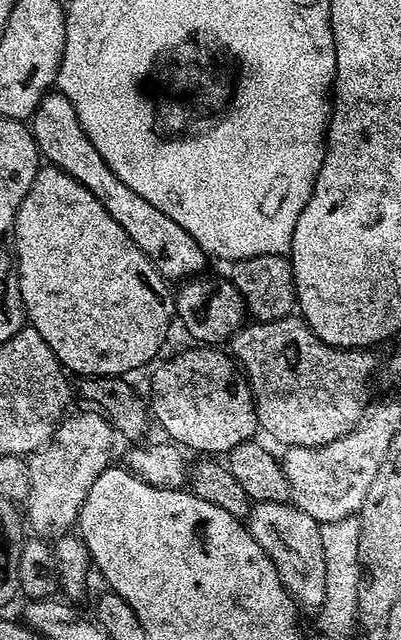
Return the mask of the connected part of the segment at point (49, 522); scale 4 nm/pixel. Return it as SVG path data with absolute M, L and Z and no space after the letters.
M97 410L86 411L90 412L67 415L54 429L54 437L41 450L25 457L31 489L24 501L24 516L29 531L43 538L67 535L77 525L92 482L96 482L108 466L107 461L102 461L102 440L112 436L110 421Z

